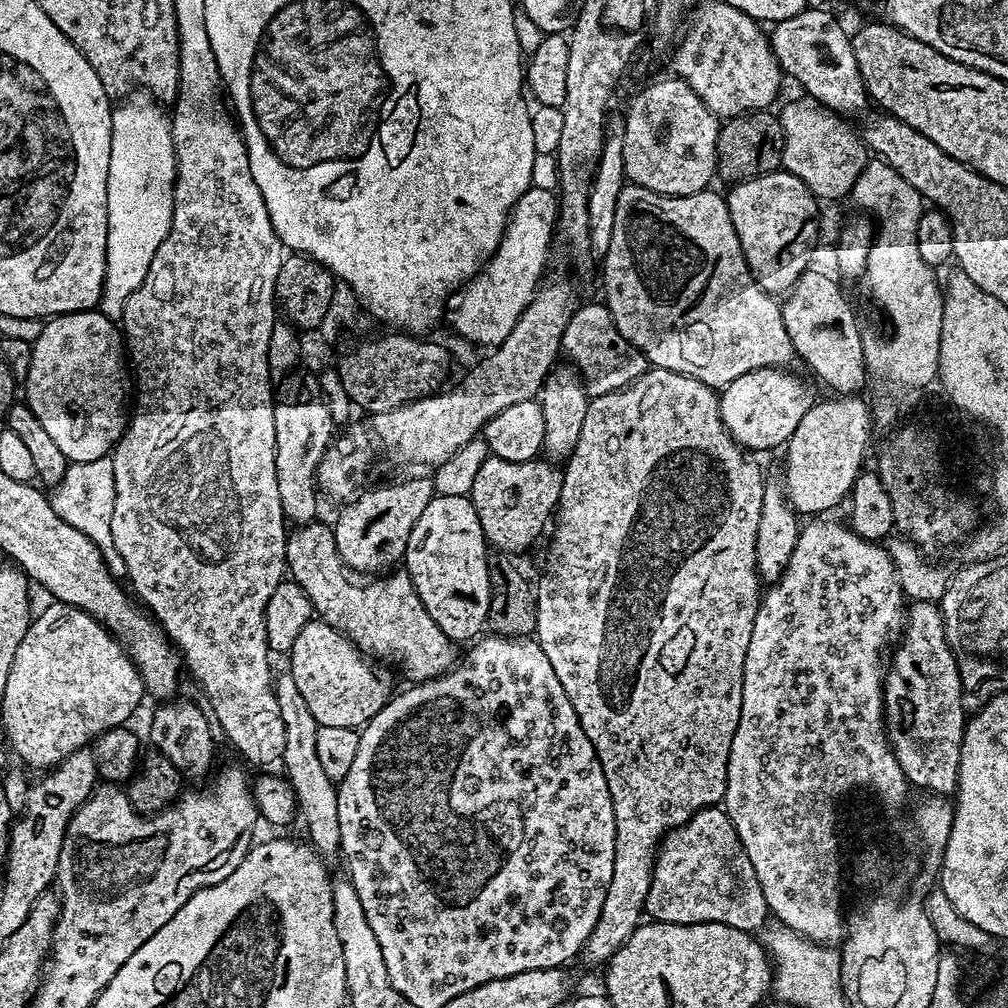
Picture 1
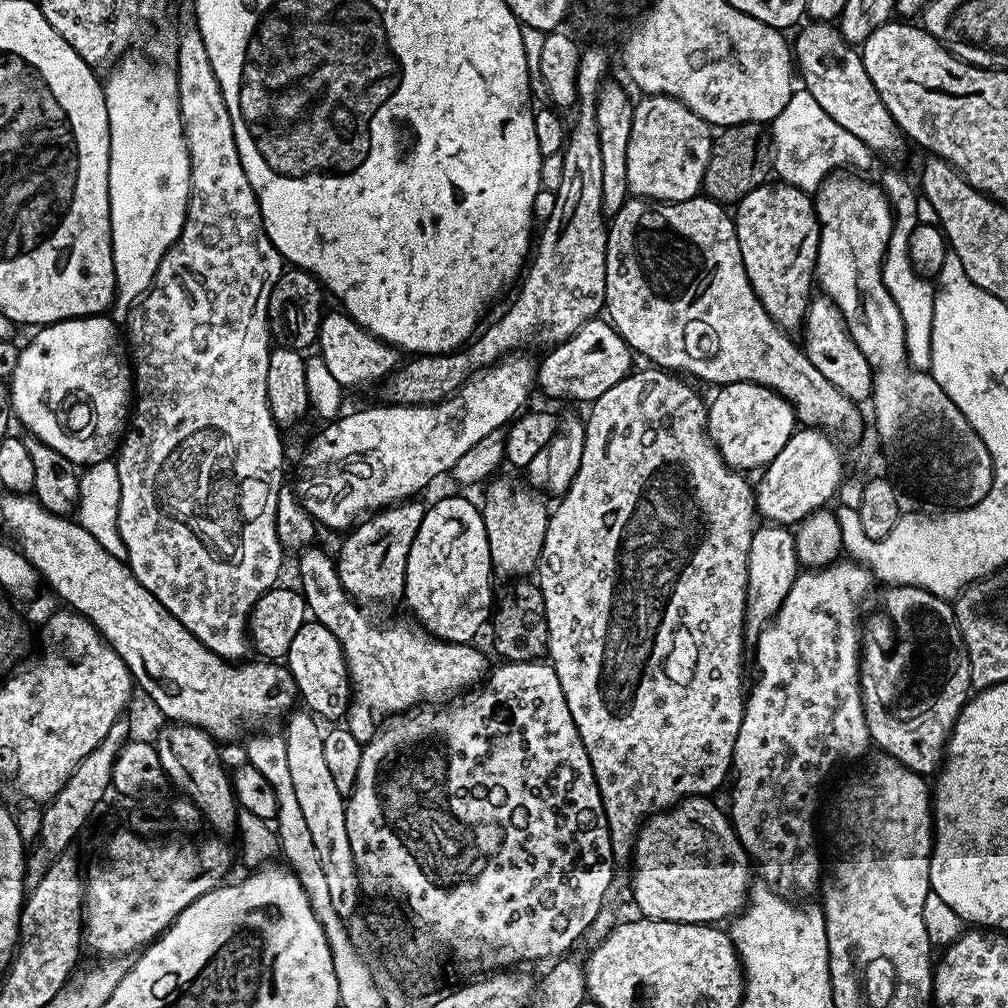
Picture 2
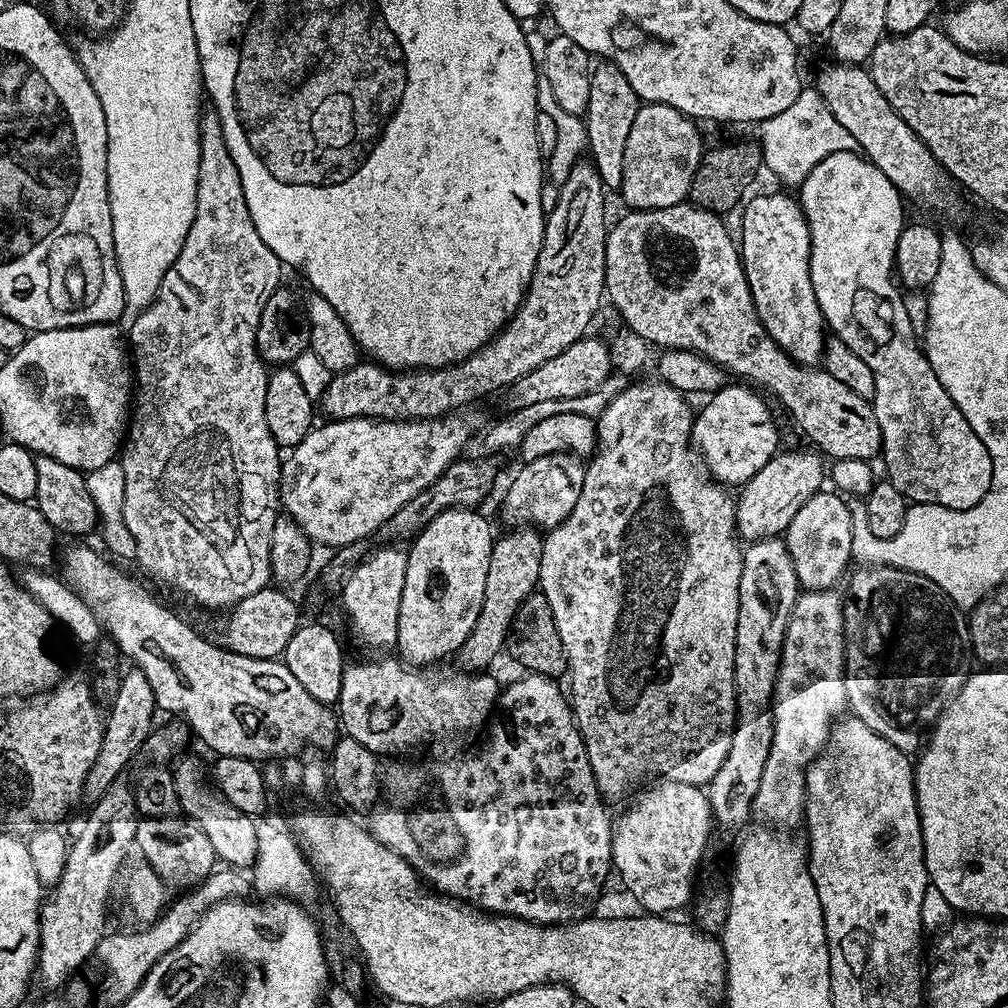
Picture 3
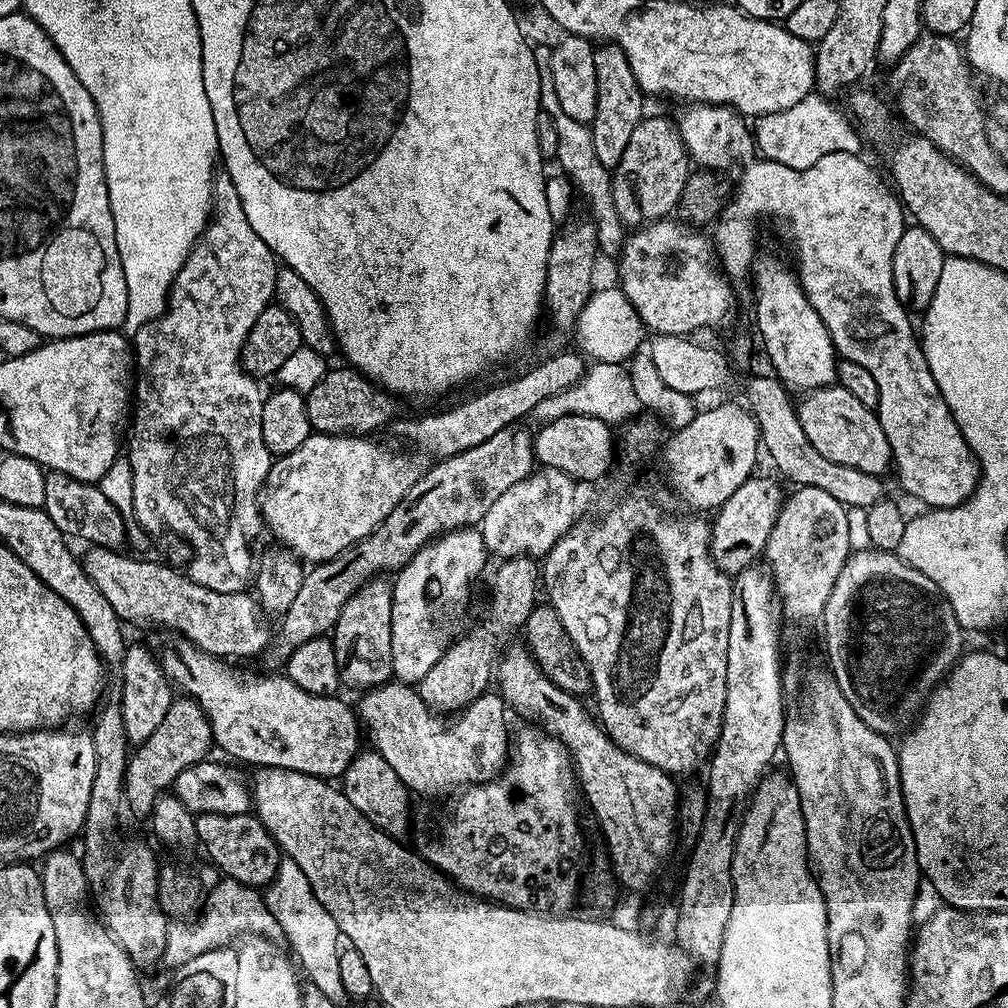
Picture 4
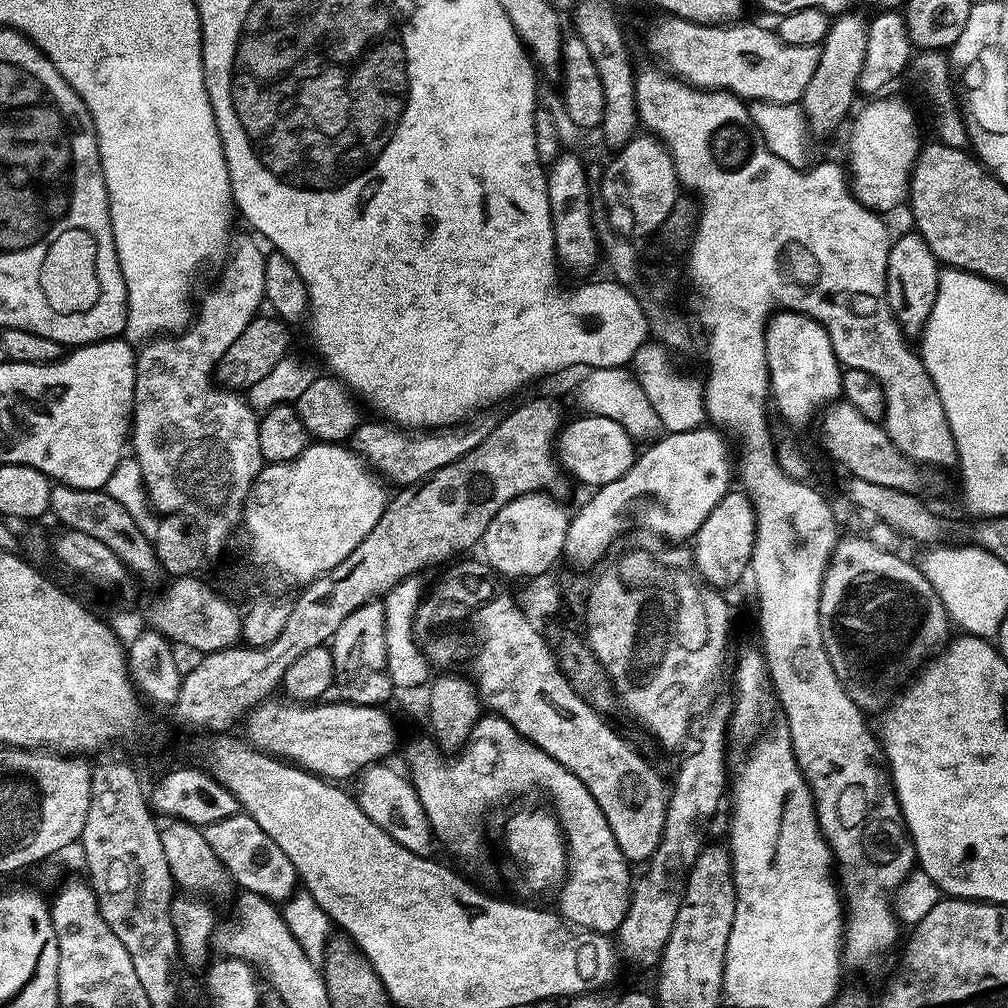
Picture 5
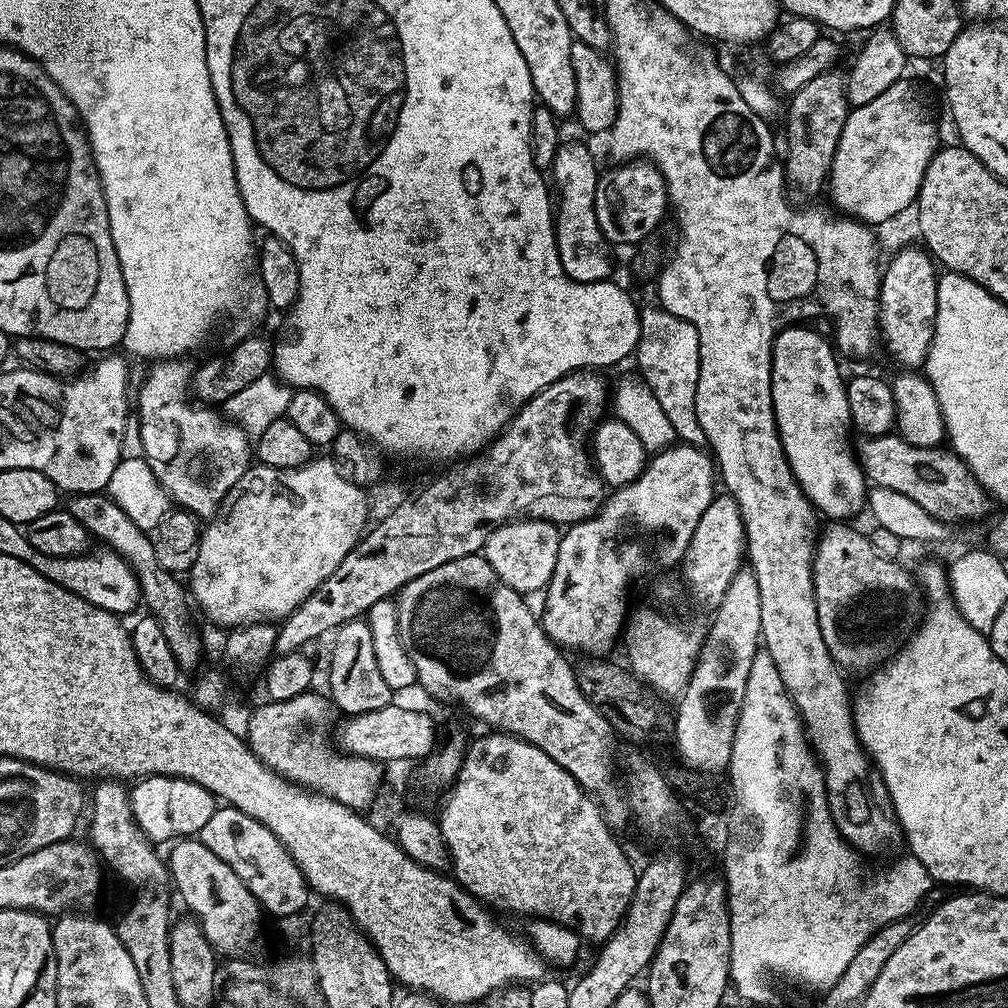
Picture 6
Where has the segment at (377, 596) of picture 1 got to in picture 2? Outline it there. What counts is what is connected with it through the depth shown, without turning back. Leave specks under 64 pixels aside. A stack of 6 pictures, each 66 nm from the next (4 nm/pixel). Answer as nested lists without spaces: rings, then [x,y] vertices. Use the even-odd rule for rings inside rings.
[[[309,546],[299,553],[298,559],[300,559],[300,584],[298,583],[298,588],[303,595],[306,608],[310,613],[311,619],[317,624],[326,626],[326,630],[330,630],[330,634],[334,634],[334,638],[338,638],[340,649],[344,651],[344,664],[348,668],[348,679],[350,681],[351,687],[354,689],[354,695],[348,701],[346,727],[350,734],[354,734],[354,738],[359,744],[361,744],[361,746],[367,744],[368,741],[376,735],[378,731],[378,723],[376,724],[376,719],[378,719],[379,716],[384,716],[383,718],[391,718],[401,712],[415,709],[417,706],[423,705],[425,702],[439,701],[441,698],[447,697],[444,696],[447,694],[447,692],[452,692],[455,690],[455,688],[460,688],[459,690],[471,689],[473,686],[479,685],[481,681],[487,677],[490,671],[490,663],[488,664],[487,658],[475,648],[477,646],[475,643],[469,642],[467,644],[451,644],[449,640],[437,640],[432,633],[425,632],[423,627],[416,622],[407,624],[406,621],[400,620],[397,622],[397,624],[390,625],[389,628],[379,628],[378,625],[371,624],[371,622],[368,621],[367,614],[364,613],[367,611],[365,611],[361,605],[357,604],[356,601],[344,591],[344,587],[340,581],[340,576],[336,572],[336,565],[334,563],[333,557],[331,555],[328,557],[322,549],[316,547],[317,546]]]

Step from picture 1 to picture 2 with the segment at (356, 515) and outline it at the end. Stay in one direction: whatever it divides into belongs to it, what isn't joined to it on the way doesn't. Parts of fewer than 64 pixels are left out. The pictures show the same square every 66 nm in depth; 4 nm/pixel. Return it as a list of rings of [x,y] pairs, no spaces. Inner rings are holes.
[[[413,498],[390,508],[381,508],[367,518],[361,519],[347,533],[340,557],[335,557],[336,572],[344,591],[361,606],[368,604],[392,604],[404,595],[406,582],[406,558],[410,558],[410,546],[418,526],[422,526],[425,505]]]

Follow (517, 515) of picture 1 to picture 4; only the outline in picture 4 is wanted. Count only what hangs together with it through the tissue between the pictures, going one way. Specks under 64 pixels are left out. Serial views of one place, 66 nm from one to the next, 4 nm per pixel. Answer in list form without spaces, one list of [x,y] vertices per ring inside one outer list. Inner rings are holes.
[[[513,556],[505,559],[492,580],[492,597],[488,600],[488,613],[465,634],[444,651],[442,658],[426,673],[418,685],[420,697],[426,706],[437,714],[459,714],[467,704],[473,704],[484,692],[489,691],[494,680],[494,667],[505,648],[512,642],[512,635],[524,627],[526,618],[536,609],[542,592],[542,568],[533,557]]]

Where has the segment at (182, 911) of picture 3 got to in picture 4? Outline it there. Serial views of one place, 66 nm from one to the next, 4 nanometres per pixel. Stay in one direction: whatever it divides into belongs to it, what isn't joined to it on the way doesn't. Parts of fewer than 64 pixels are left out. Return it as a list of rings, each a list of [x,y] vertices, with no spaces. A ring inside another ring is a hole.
[[[231,878],[221,879],[202,901],[202,914],[194,922],[172,922],[168,925],[167,955],[176,956],[181,952],[184,958],[201,956],[212,948],[223,948],[241,934],[265,936],[276,942],[281,939],[278,922],[267,909],[263,895],[253,885],[243,884]]]

